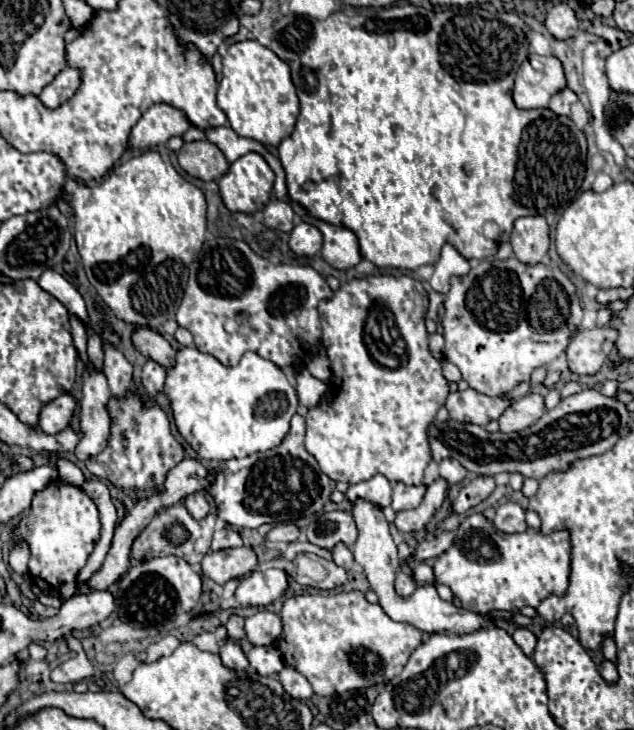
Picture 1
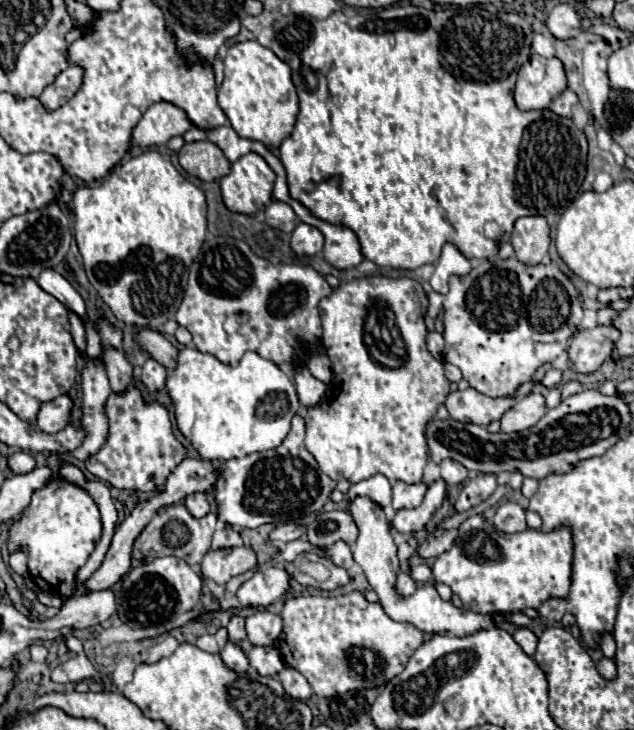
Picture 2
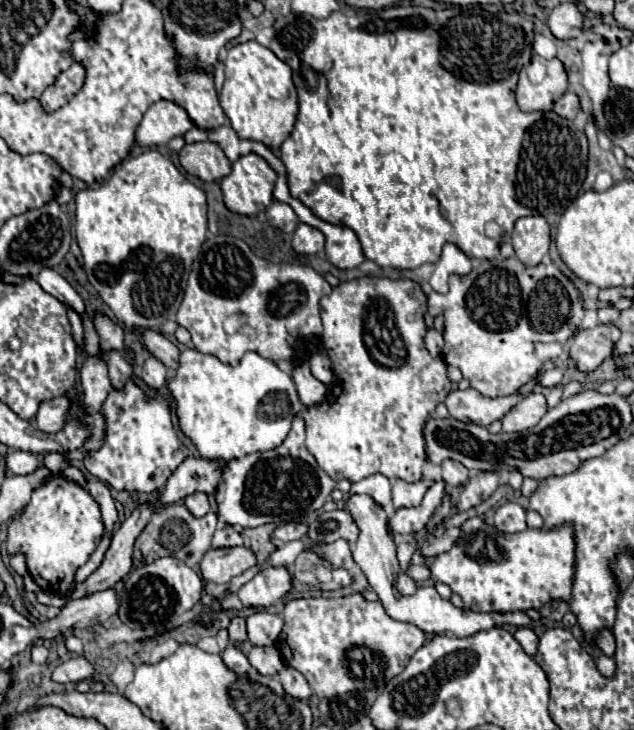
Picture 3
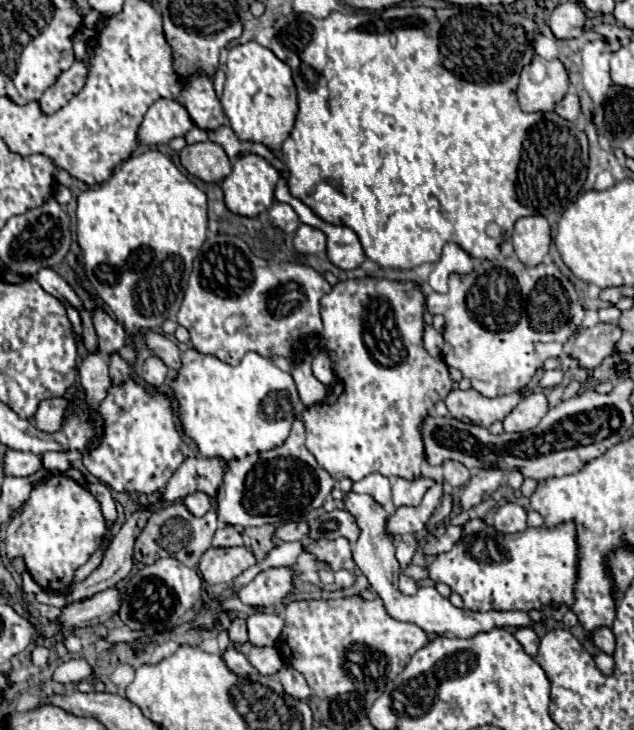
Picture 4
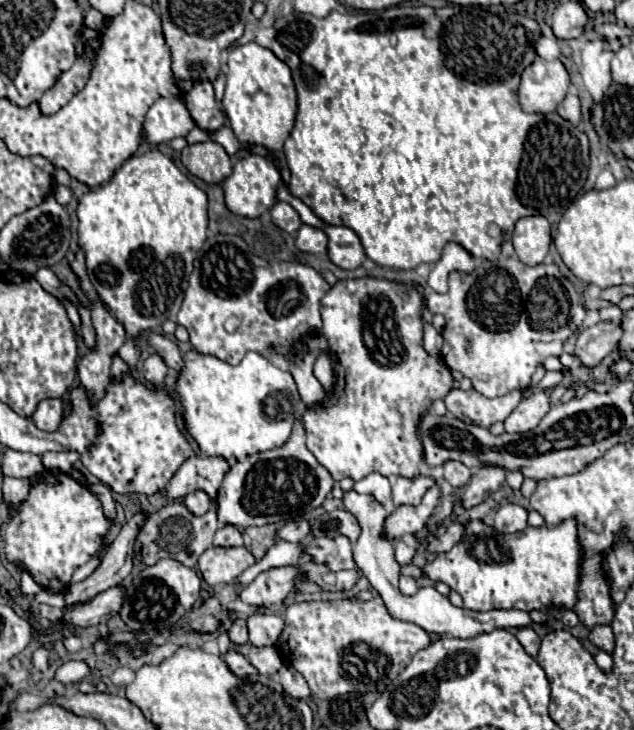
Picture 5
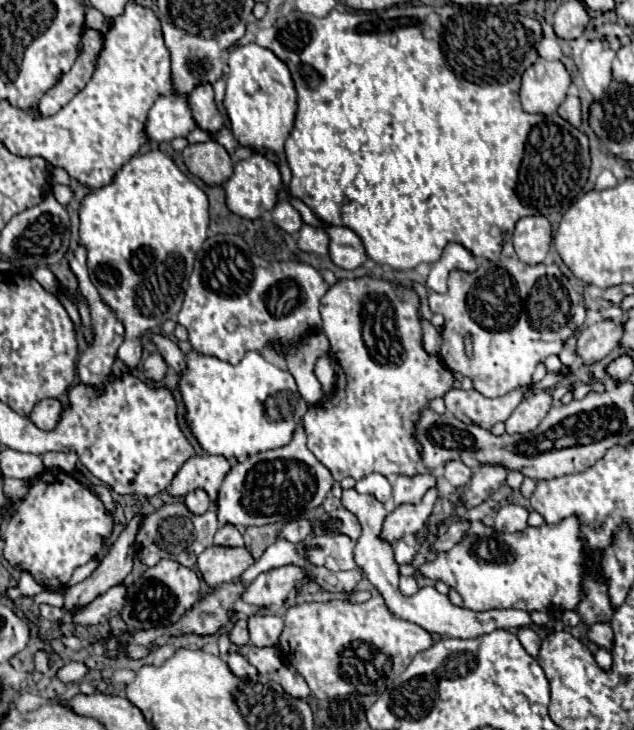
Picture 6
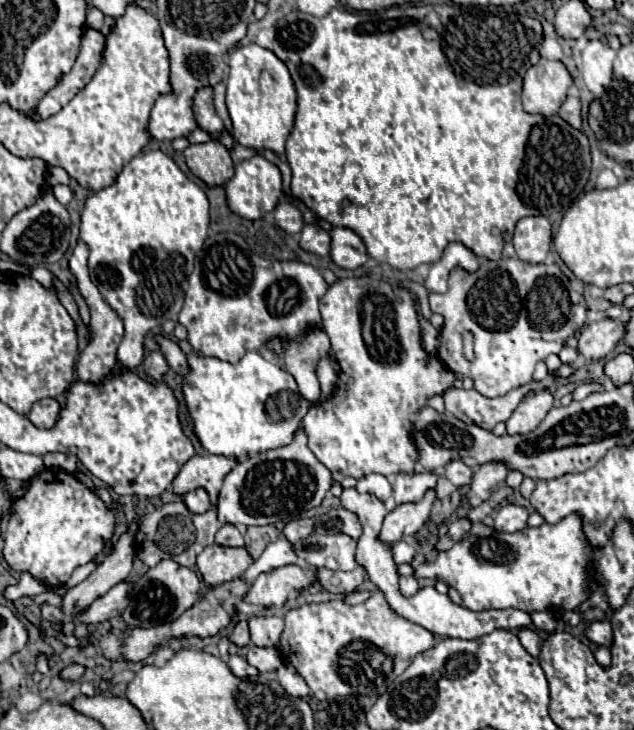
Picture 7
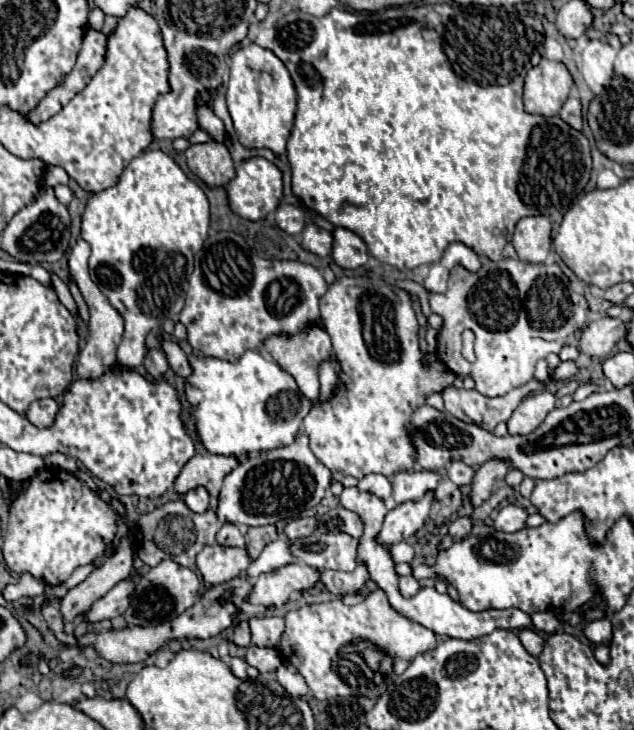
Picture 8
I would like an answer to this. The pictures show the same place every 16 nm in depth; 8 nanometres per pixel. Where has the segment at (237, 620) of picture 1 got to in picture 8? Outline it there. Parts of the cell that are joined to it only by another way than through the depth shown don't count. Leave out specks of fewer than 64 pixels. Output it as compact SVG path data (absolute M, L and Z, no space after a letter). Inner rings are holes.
M238 622L238 624L236 624L232 642L234 642L236 646L250 646L250 628L248 628L248 622Z

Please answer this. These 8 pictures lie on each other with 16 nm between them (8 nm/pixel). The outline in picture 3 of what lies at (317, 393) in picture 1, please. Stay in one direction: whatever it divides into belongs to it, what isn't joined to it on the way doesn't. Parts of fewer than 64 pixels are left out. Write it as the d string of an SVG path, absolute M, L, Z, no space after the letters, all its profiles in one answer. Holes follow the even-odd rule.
M308 362L294 368L294 382L296 382L296 388L298 388L300 402L306 408L318 404L324 398L324 384L310 374Z

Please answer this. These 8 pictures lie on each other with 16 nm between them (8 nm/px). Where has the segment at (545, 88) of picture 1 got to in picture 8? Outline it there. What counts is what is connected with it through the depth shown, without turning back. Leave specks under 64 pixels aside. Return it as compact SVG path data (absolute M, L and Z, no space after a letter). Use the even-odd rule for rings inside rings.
M540 60L524 78L524 110L528 114L556 116L566 102L574 80L562 62Z

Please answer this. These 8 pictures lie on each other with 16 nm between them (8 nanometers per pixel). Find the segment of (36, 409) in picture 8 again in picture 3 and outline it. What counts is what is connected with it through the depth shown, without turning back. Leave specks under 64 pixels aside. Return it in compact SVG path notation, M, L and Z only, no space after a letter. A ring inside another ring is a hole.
M58 396L54 400L40 404L40 410L36 414L36 426L48 434L62 430L64 424L68 422L70 408L72 408L72 400L66 396Z

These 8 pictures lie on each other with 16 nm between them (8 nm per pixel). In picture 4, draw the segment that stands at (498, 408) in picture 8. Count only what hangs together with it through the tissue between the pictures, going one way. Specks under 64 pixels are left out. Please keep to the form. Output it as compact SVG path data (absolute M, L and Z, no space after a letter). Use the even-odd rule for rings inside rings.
M561 369L549 370L548 373L543 375L541 379L542 388L552 388L560 384L563 379L563 372ZM470 388L470 390L452 390L444 402L454 418L464 423L488 428L492 422L504 420L504 416L518 404L518 400L520 392L512 392L502 398L486 398L474 388Z

